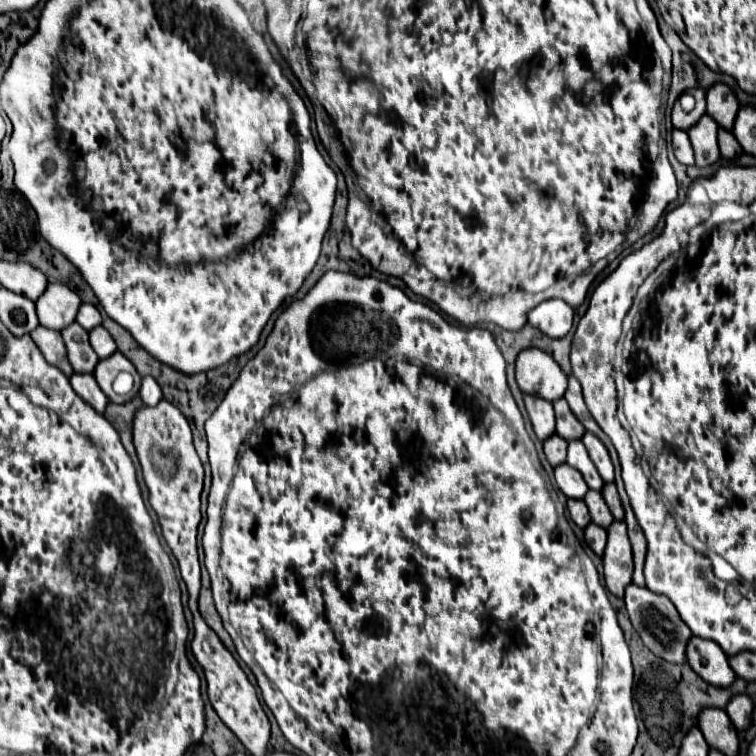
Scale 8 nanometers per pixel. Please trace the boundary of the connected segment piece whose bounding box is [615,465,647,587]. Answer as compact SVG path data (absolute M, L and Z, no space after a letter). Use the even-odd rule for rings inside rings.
M619 465L615 467L615 485L619 489L619 495L621 495L621 503L623 503L623 509L625 509L625 523L629 527L629 539L631 539L631 547L633 547L633 559L635 559L635 573L633 573L633 583L635 585L645 585L645 579L643 579L643 563L645 563L645 549L647 549L647 541L645 541L645 535L635 519L635 513L629 505L629 497L623 489L623 479L621 479L621 469Z

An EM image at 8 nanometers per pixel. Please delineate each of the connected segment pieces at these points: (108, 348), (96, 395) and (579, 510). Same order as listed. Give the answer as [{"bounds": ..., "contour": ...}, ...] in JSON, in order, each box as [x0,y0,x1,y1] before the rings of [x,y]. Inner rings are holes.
[{"bounds":[89,325,117,359],"contour":[[[97,325],[95,329],[89,331],[89,341],[91,341],[93,351],[97,353],[99,359],[105,359],[105,357],[109,357],[111,353],[117,351],[113,337],[111,337],[111,335],[107,333],[107,329],[103,329],[101,325]]]},{"bounds":[69,373,109,413],"contour":[[[73,373],[73,377],[69,379],[75,393],[85,399],[97,413],[103,413],[105,411],[105,405],[109,403],[109,399],[105,397],[105,393],[101,393],[95,377],[87,375],[87,373]]]},{"bounds":[567,499,591,529],"contour":[[[569,499],[567,501],[567,509],[569,509],[569,515],[571,519],[575,521],[575,525],[579,525],[581,529],[587,527],[591,523],[591,517],[589,517],[589,511],[587,511],[587,505],[583,501],[575,501],[575,499]]]}]

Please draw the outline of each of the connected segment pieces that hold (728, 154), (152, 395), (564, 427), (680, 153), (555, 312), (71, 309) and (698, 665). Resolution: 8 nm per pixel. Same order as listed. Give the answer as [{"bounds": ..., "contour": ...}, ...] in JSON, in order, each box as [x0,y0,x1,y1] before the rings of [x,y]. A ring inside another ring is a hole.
[{"bounds":[719,129,743,159],"contour":[[[719,129],[719,151],[723,159],[737,159],[743,153],[737,139],[725,129]]]},{"bounds":[139,375,163,405],"contour":[[[147,375],[147,377],[143,377],[143,379],[141,379],[139,397],[143,399],[143,403],[145,403],[145,405],[157,405],[157,403],[163,399],[161,389],[159,389],[157,381],[155,381],[151,375]]]},{"bounds":[553,399,585,441],"contour":[[[557,399],[553,403],[553,407],[555,407],[555,417],[557,417],[557,433],[559,433],[559,437],[563,437],[567,441],[581,439],[583,433],[585,433],[585,429],[577,421],[577,417],[571,413],[567,401],[565,399]]]},{"bounds":[673,129,695,165],"contour":[[[673,129],[673,153],[677,157],[679,163],[683,165],[693,165],[695,159],[693,159],[693,147],[691,147],[691,141],[687,137],[685,131],[679,131],[679,129]]]},{"bounds":[529,299,573,337],"contour":[[[547,299],[529,311],[529,323],[547,337],[565,337],[573,325],[573,309],[561,299]]]},{"bounds":[35,283,81,331],"contour":[[[49,283],[45,293],[35,301],[39,325],[61,331],[75,321],[81,299],[75,291],[61,283]]]},{"bounds":[687,637,737,687],"contour":[[[691,637],[687,643],[687,663],[699,677],[703,677],[703,681],[715,687],[729,687],[737,677],[727,663],[727,655],[715,641]]]}]

